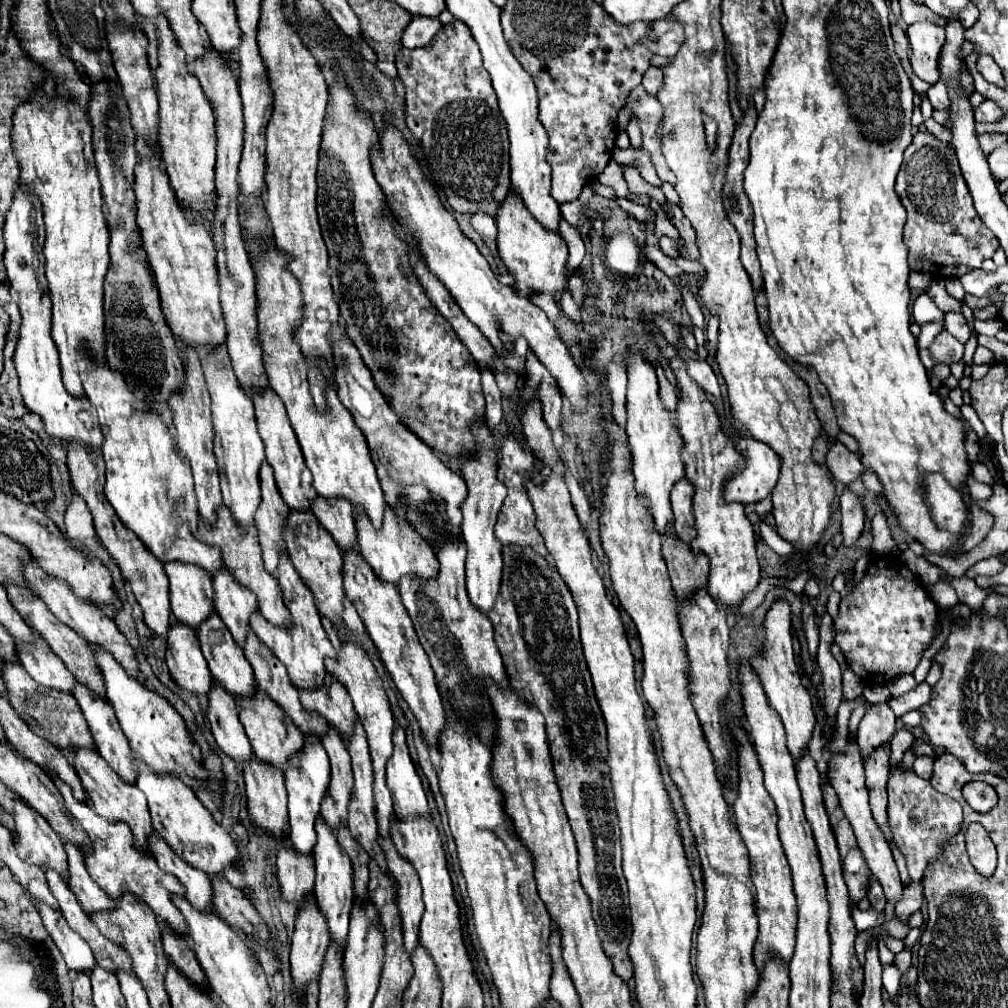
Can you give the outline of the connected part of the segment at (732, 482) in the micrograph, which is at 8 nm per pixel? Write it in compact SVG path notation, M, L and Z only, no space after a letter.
M735 439L739 451L745 455L745 469L731 477L725 485L725 499L735 503L757 503L765 499L779 477L779 457L769 445L755 439Z

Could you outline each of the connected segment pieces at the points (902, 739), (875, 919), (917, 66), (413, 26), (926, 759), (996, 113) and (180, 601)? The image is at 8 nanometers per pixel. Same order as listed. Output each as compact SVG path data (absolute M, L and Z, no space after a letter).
M899 729L895 731L895 735L889 741L891 747L891 759L889 759L889 771L893 773L893 769L901 763L905 751L909 751L909 747L913 745L913 733L907 729Z
M872 907L863 912L857 910L856 914L853 914L853 920L858 932L867 930L869 927L880 927L884 922L884 912L877 913Z
M921 21L907 29L911 41L911 67L913 73L929 85L939 81L939 49L943 47L943 29Z
M413 17L411 23L407 25L405 33L403 33L403 47L407 49L417 49L417 47L425 47L429 45L429 41L435 37L435 33L441 29L441 21L439 17L431 19L431 17Z
M929 755L917 757L917 759L915 759L915 763L913 763L913 771L915 771L917 775L921 775L921 777L929 779L929 777L931 777L931 773L933 773L933 757L929 757Z
M983 101L977 109L975 109L975 121L981 123L995 123L1003 117L1003 109L999 109L999 105L995 105L993 101Z
M163 563L163 569L169 577L171 593L171 611L179 623L185 623L193 629L199 627L213 611L213 585L211 577L195 565Z

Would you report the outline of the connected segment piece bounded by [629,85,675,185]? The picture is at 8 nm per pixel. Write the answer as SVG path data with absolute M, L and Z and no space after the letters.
M641 85L629 95L629 103L635 107L635 117L639 119L639 125L643 131L643 147L651 153L657 175L663 181L675 185L675 175L671 173L671 169L667 169L667 163L663 161L663 153L659 149L657 129L659 129L659 121L663 121L663 107L659 105L657 97L647 95Z

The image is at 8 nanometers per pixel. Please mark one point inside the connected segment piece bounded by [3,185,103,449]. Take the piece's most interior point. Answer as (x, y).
(37, 362)

